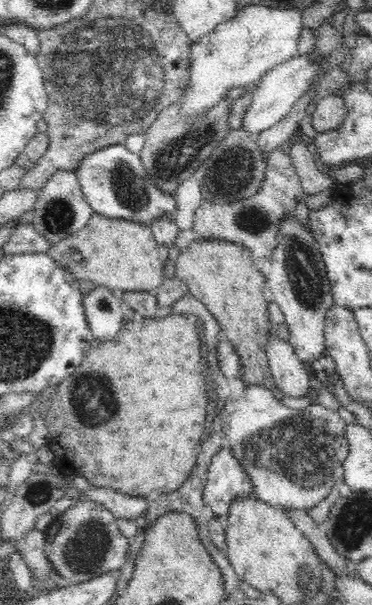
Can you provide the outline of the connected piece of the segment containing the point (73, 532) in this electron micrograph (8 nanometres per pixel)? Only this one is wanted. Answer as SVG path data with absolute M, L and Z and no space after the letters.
M92 501L75 502L66 512L53 517L48 528L44 530L45 551L53 564L55 572L64 578L67 584L74 585L88 582L110 571L118 571L128 556L128 538L122 535L116 523L117 518L101 504Z

